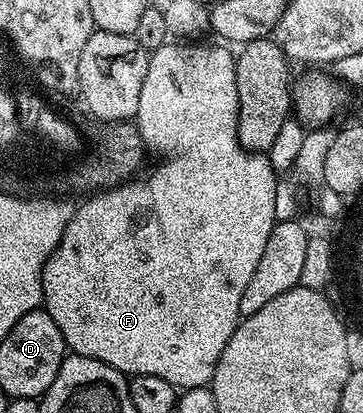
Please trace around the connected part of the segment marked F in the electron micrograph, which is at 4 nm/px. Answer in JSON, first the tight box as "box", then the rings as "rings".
{"box":[42,40,279,391],"rings":[[[170,40],[150,54],[148,76],[144,76],[144,88],[140,88],[140,104],[136,115],[139,136],[145,142],[147,151],[170,154],[167,162],[162,162],[147,178],[126,182],[107,190],[99,190],[85,199],[83,206],[75,209],[68,228],[60,244],[50,254],[50,259],[42,269],[42,306],[56,320],[56,328],[64,336],[67,347],[75,354],[83,354],[92,360],[100,360],[122,374],[133,376],[160,376],[176,388],[183,391],[197,386],[209,387],[214,379],[214,366],[224,352],[224,344],[232,336],[240,321],[240,296],[264,256],[264,247],[268,245],[268,236],[272,236],[276,216],[276,192],[279,179],[267,155],[262,152],[247,152],[238,139],[238,93],[236,92],[235,55],[220,46],[193,46],[190,40]]]}

